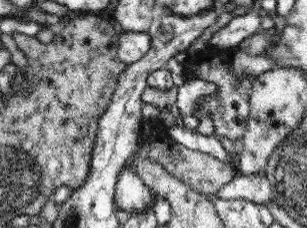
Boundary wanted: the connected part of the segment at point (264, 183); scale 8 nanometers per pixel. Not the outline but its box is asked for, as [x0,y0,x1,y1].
[210,175,275,205]

